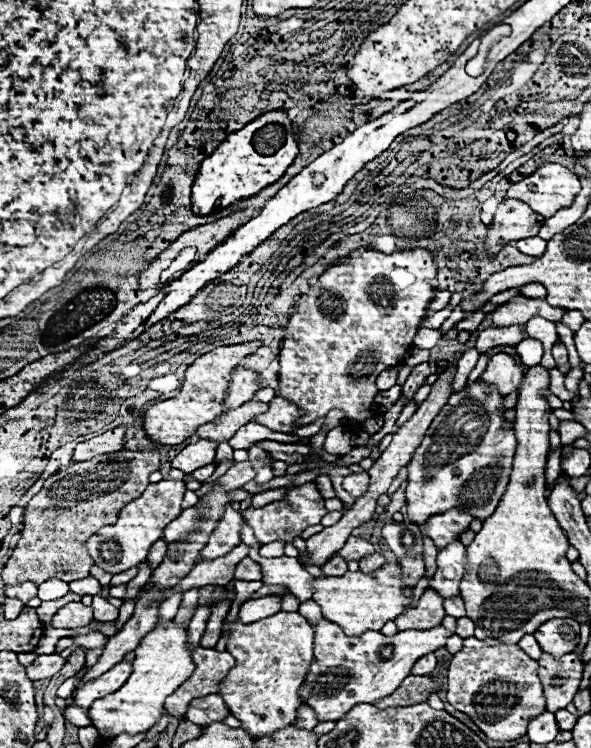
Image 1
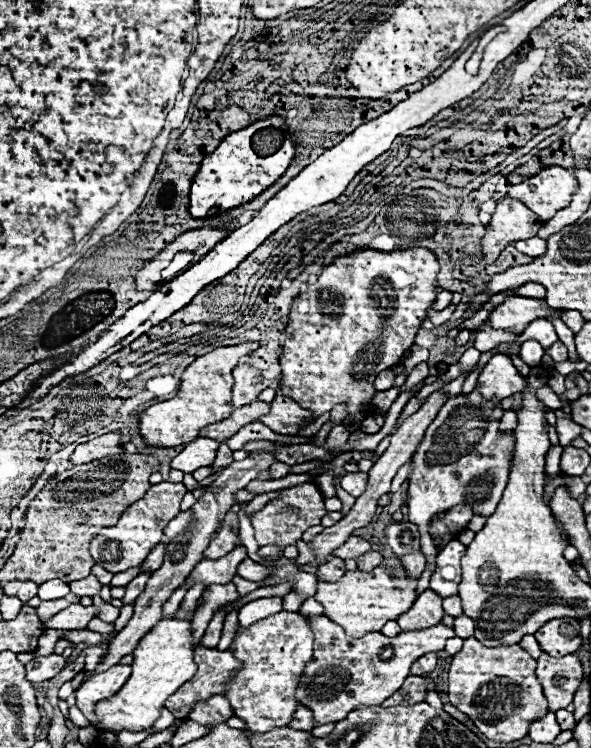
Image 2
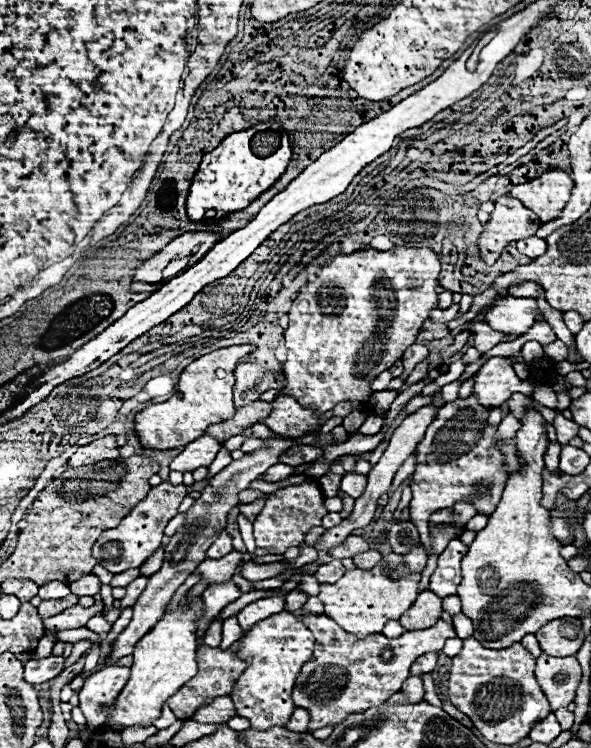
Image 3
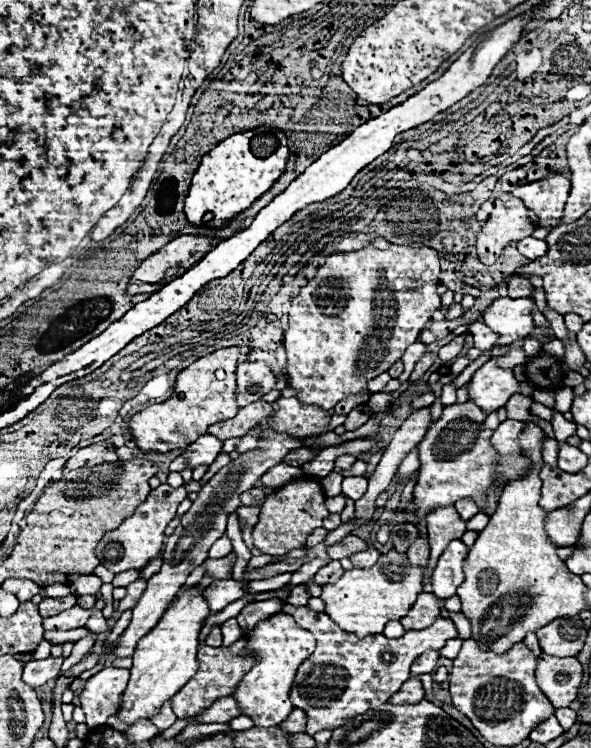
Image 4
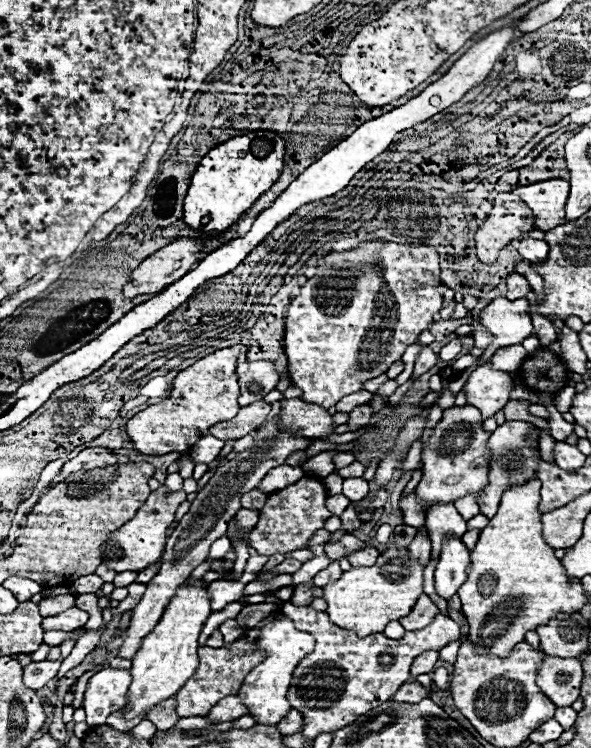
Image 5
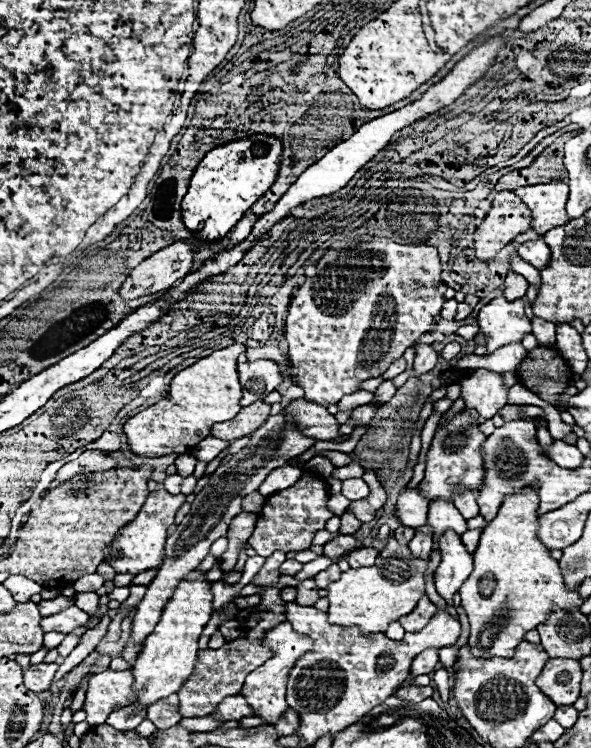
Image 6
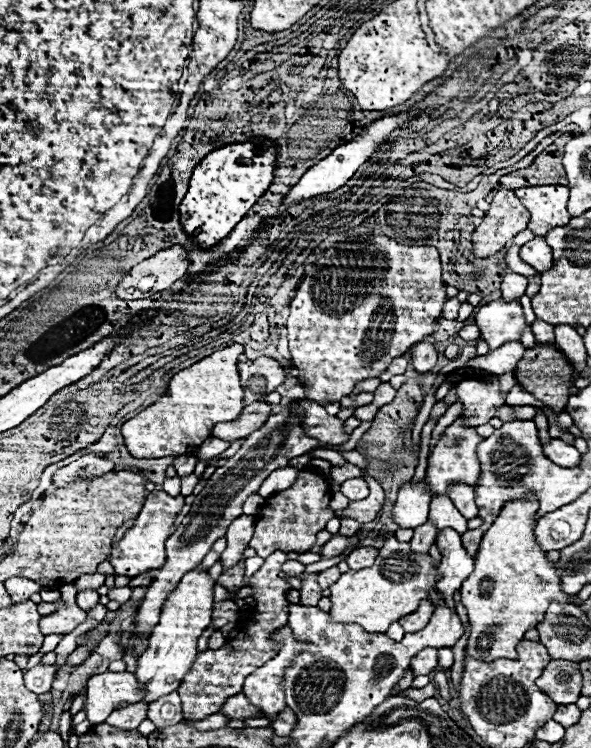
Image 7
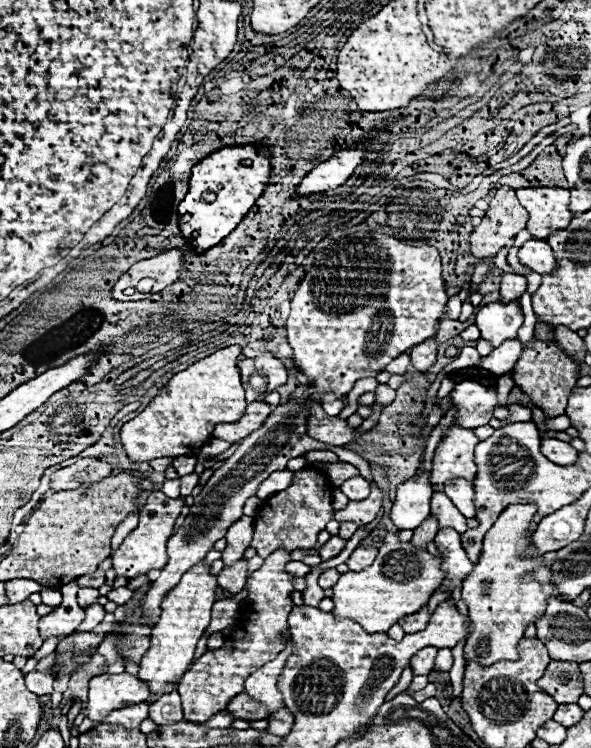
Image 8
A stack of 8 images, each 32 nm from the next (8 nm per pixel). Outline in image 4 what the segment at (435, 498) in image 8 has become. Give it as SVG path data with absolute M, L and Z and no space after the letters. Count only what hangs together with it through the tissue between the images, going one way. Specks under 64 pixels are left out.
M452 506L432 510L428 514L426 522L428 522L428 538L430 538L430 556L428 569L424 571L424 576L429 570L434 570L444 546L450 540L460 538L466 532L466 524L458 518L458 514L456 514L456 510L452 510Z

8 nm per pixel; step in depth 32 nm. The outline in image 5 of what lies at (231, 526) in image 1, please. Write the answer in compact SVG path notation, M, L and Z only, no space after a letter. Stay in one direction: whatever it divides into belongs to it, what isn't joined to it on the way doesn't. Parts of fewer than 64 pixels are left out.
M222 536L218 538L212 548L210 548L210 558L224 558L226 552L230 550L230 538L228 536Z

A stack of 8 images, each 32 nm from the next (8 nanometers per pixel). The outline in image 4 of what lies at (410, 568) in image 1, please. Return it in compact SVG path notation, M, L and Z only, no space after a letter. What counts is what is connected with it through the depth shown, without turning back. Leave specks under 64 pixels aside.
M418 538L418 540L414 542L414 546L410 546L410 550L406 552L406 558L408 558L410 566L426 568L426 564L428 564L428 554L430 554L428 542L424 542L422 538Z

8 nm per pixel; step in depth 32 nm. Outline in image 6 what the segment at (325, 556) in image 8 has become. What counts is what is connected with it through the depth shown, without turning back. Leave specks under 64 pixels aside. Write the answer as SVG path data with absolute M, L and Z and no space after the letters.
M340 534L338 538L334 538L328 544L324 544L324 556L328 556L328 558L334 560L334 558L346 556L348 552L352 552L356 548L362 548L362 542L360 540L356 540L350 534Z

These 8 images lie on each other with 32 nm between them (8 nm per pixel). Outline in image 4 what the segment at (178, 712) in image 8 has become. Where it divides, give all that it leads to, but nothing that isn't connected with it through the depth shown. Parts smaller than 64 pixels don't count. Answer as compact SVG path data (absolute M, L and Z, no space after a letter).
M166 702L166 704L160 708L160 712L154 716L154 720L152 720L152 724L158 726L158 730L166 730L166 728L170 728L174 722L176 722L176 714L172 712L170 702Z

